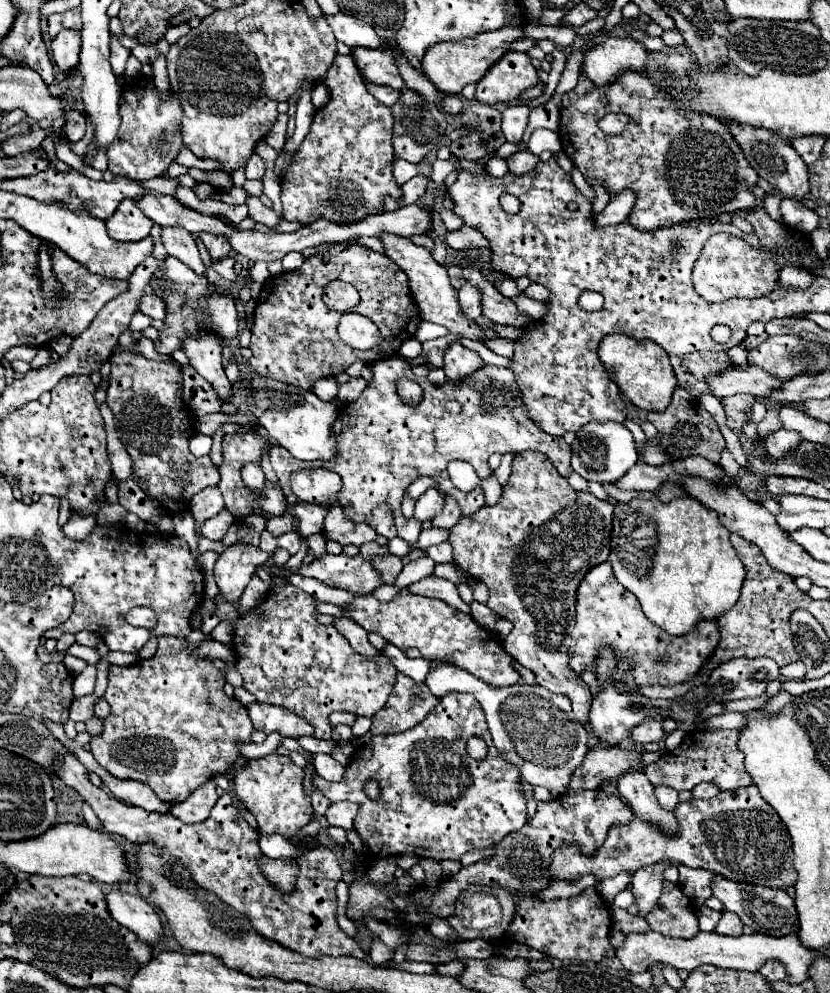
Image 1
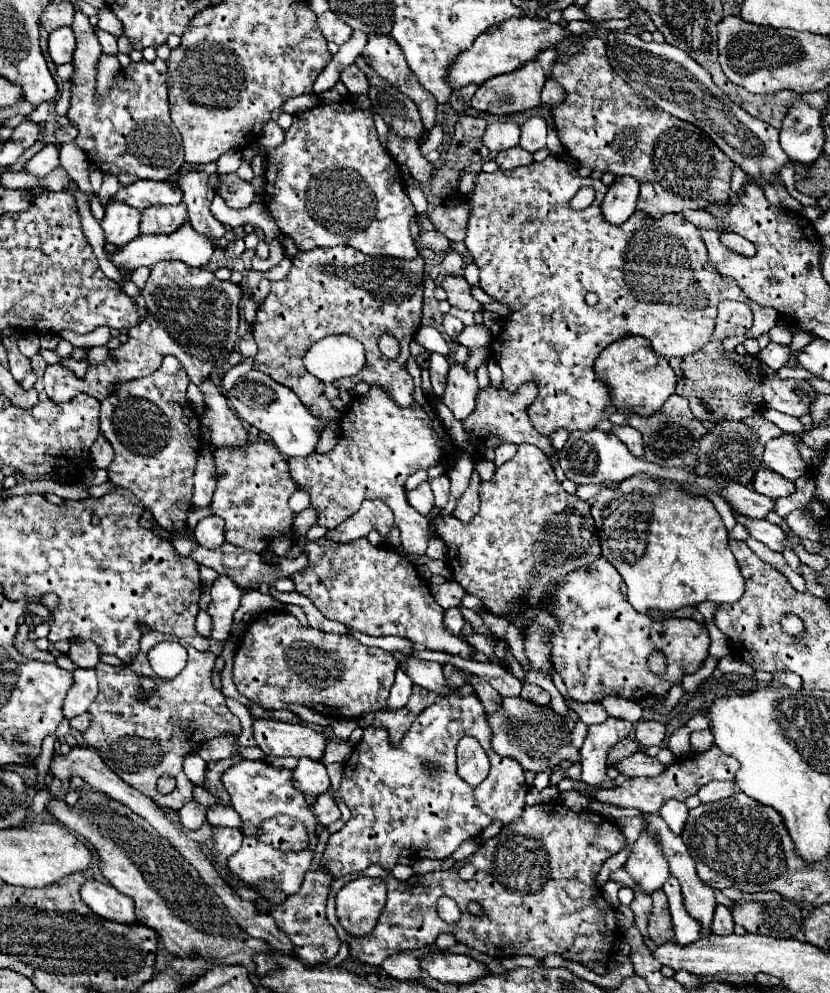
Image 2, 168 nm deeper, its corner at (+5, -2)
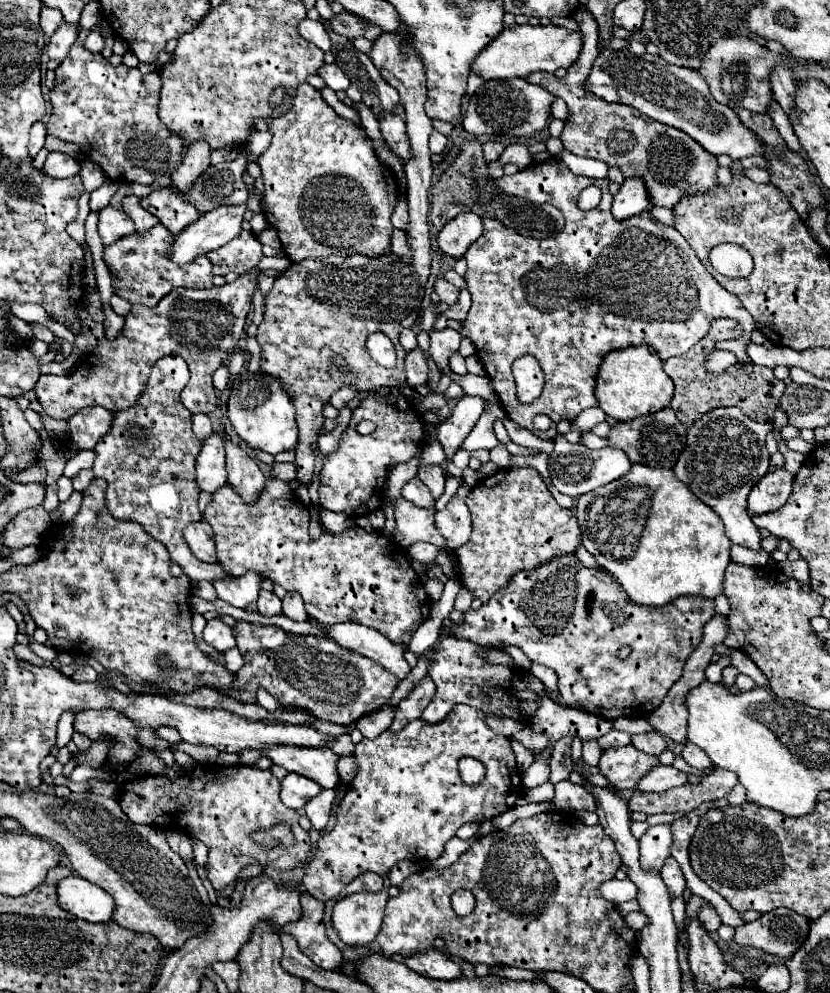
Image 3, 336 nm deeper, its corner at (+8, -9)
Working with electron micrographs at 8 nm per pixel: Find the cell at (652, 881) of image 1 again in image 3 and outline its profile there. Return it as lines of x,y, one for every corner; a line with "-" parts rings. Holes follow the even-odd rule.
655,825
645,831
639,839
639,863
645,871
661,871
671,851
671,829
669,825

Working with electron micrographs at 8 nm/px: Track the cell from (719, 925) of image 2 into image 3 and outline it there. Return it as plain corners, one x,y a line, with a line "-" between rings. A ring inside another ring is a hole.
707,905
707,907
703,907
703,909
699,911
699,919
703,921
703,925
705,925
705,929
707,929
709,933
715,933
715,931
721,927
721,919
719,919
717,911
715,911
711,905

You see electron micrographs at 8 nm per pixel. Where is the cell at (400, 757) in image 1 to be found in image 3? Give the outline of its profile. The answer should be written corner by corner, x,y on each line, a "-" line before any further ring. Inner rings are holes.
461,703
461,705
455,705
455,707
451,709
451,713
447,715
447,719
443,719
443,721
439,721
439,723
425,723
423,719
417,719
417,721
411,721
411,723
409,723
403,731
399,731
399,733
385,731
385,733
381,733
381,735
375,737
375,739
361,739
361,743
355,747
355,753
353,753
355,763
357,763
357,773
355,773
355,777
353,777
353,781
351,781
351,785
349,785
351,789
347,791
347,795
343,797
343,801
341,801
341,805
339,805
339,811
337,811
337,825
335,825
335,829
333,829
331,833
325,835
325,839
319,839
315,857
311,859
311,863
309,863
307,869
305,869
303,887
307,889
307,893
311,893
311,895
313,895
315,899
319,899
319,901
329,901
329,899
337,897
337,895
341,893
341,889
343,889
347,883
351,883
357,875
367,873
367,871
379,873
379,875
383,877
383,881
385,881
385,889
389,889
389,877
387,877
387,875
389,875
389,869
391,869
397,861
401,861
401,859
409,859
409,861
421,861
421,859
423,859
423,861
431,861
431,859
437,859
437,857
443,853
445,843
455,837
455,833
457,833
457,829
459,829
461,825
465,825
465,823
483,823
485,819
493,819
493,817
497,817
497,815
509,811
509,809
515,805
515,801
519,799
519,787
521,787
521,793
523,793
521,773
519,773
519,769
517,769
517,761
515,761
515,753
513,753
513,749
511,749
511,741
509,741
507,737
503,737
503,735
491,731
491,729
485,725
483,717
485,717
485,715
483,715
481,711
475,711
473,707
467,707
467,705
-
461,757
475,757
475,759
483,761
483,765
487,767
487,775
485,775
485,781
483,781
483,783
471,787
471,785
465,785
465,783
461,781
459,771
457,771
457,761
459,761

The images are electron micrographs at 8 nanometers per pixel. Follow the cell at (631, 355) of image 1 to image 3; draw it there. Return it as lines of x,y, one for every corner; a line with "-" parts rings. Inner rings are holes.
637,345
617,349
605,355
597,371
595,395
599,399
599,407
609,417
617,421
631,421
635,417
669,407
669,401
673,397
673,383
669,375
663,371
663,361
655,355
655,351
647,345

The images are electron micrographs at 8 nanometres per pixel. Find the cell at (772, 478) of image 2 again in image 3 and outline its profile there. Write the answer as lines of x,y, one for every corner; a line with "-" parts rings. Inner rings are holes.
777,469
759,479
759,483
749,493
747,509
751,515
769,513
783,507
793,491
793,473
787,469

